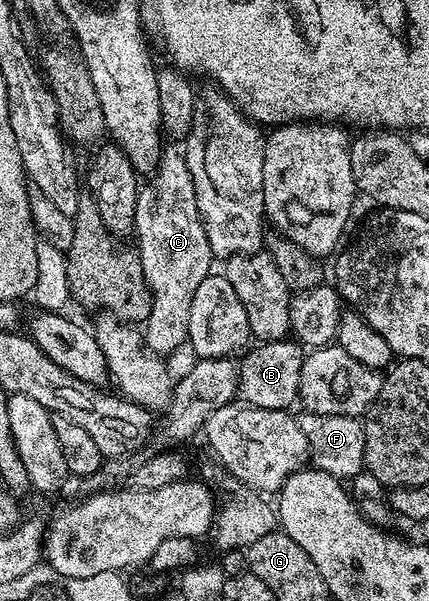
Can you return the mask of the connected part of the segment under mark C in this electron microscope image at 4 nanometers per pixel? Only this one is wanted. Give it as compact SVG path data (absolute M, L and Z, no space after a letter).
M171 149L164 150L159 158L159 168L150 176L148 183L151 183L148 187L146 184L139 188L133 232L133 239L139 242L137 250L141 269L153 301L153 309L149 309L141 334L147 350L154 355L168 357L187 343L193 293L197 293L197 285L212 274L213 256L186 158L180 152L178 155Z

